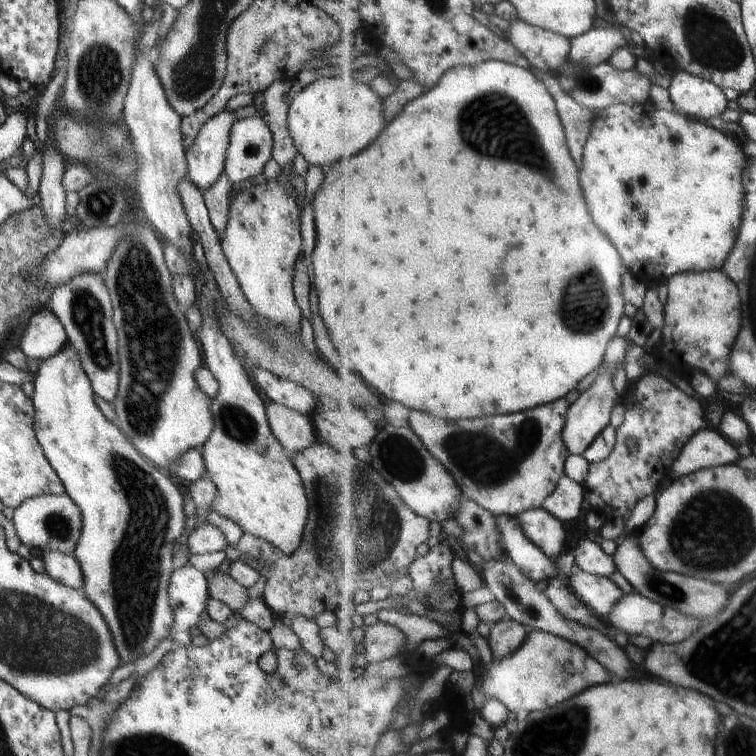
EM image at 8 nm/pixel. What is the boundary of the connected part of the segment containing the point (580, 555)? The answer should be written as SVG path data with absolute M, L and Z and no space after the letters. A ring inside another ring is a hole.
M582 539L574 550L582 570L600 576L609 577L619 571L615 557L610 556L598 542Z

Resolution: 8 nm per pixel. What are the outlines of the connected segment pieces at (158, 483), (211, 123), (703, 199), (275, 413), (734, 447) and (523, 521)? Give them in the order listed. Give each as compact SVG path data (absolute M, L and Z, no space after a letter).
M70 343L46 360L34 374L34 432L46 460L58 474L65 493L82 512L82 534L74 548L73 557L82 570L82 591L96 606L110 628L120 665L146 656L164 640L170 638L168 628L174 622L170 608L168 586L172 574L175 542L185 528L184 500L180 490L163 472L142 456L120 429L102 414L94 402L94 390Z
M222 110L206 121L186 152L187 176L202 191L224 172L230 128L238 120L232 110Z
M615 104L596 115L592 134L590 134L590 140L585 148L584 168L581 169L582 186L587 194L588 206L590 206L594 220L602 228L602 232L620 250L622 262L626 265L628 272L635 273L637 276L646 274L649 278L664 276L669 280L673 276L685 272L723 270L736 248L740 230L742 230L742 222L744 222L744 206L746 206L744 172L746 172L750 157L746 156L742 147L721 129L704 121L696 120L685 113L680 114L680 111L658 110L655 106L652 106L652 110L648 110L644 104L638 106Z
M280 404L265 407L269 427L288 454L297 454L319 442L311 420Z
M708 428L698 432L690 440L669 477L673 480L681 479L702 469L736 464L741 458L738 444L731 441L725 433Z
M546 509L528 510L517 516L520 526L548 556L555 560L568 552L566 547L566 530L558 517Z

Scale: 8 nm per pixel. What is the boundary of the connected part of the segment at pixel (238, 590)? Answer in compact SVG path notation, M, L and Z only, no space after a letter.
M223 566L207 572L206 577L210 598L223 602L234 613L247 603L247 589L240 586Z

